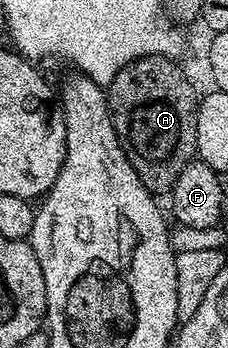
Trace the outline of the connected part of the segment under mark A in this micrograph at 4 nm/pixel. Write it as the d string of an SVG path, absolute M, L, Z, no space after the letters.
M140 57L131 61L112 82L106 86L108 94L108 110L112 116L112 126L118 135L118 143L130 159L138 179L153 195L167 194L172 184L182 175L182 167L186 167L197 156L196 152L196 107L198 92L192 86L184 69L171 57Z

